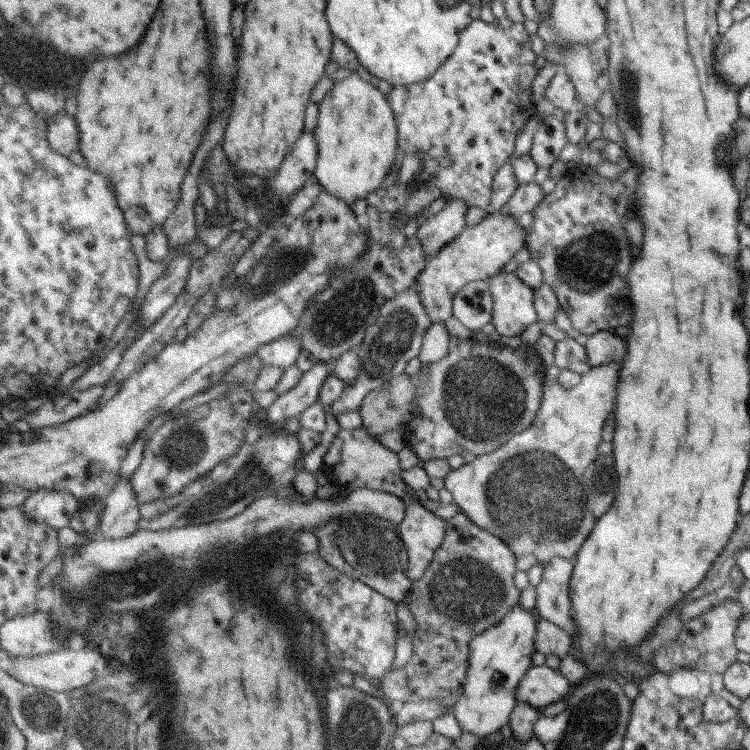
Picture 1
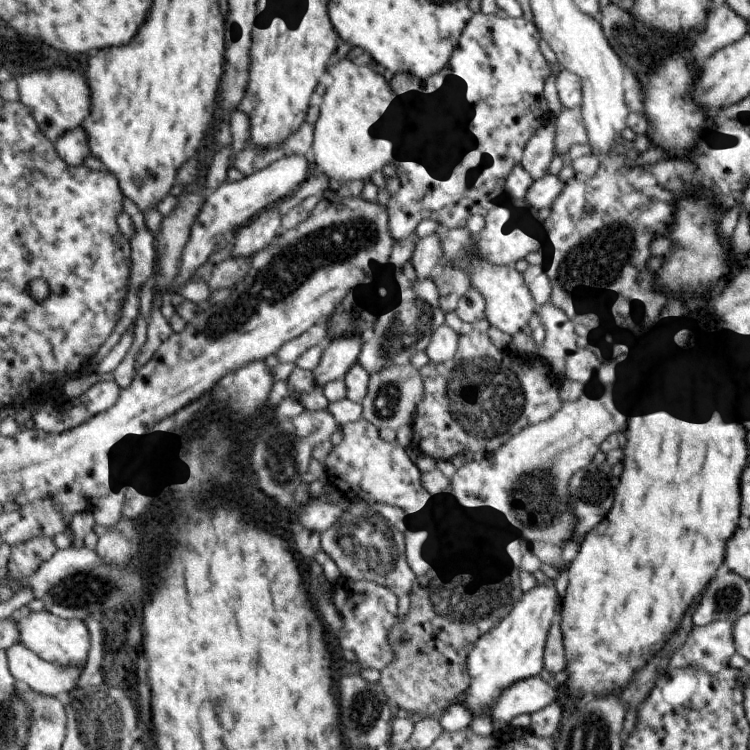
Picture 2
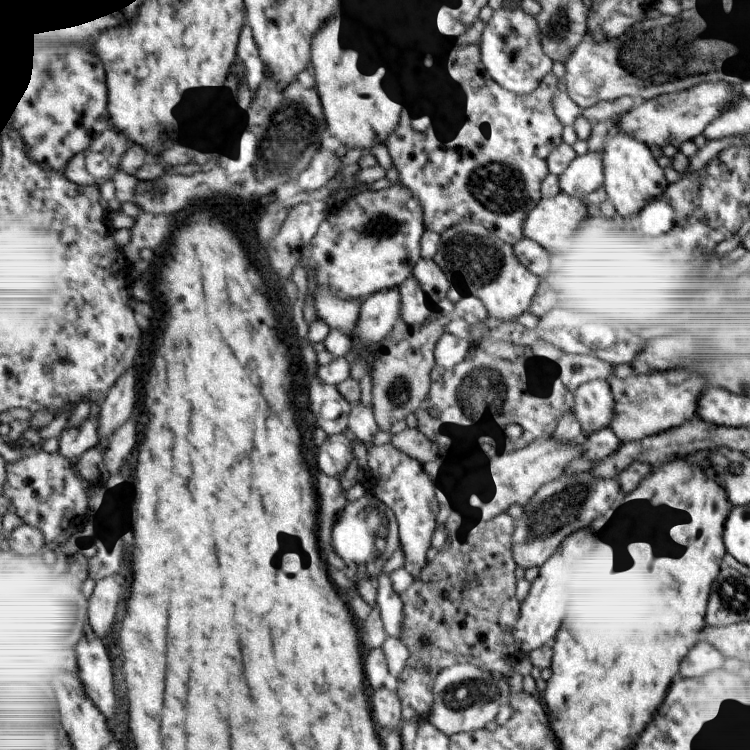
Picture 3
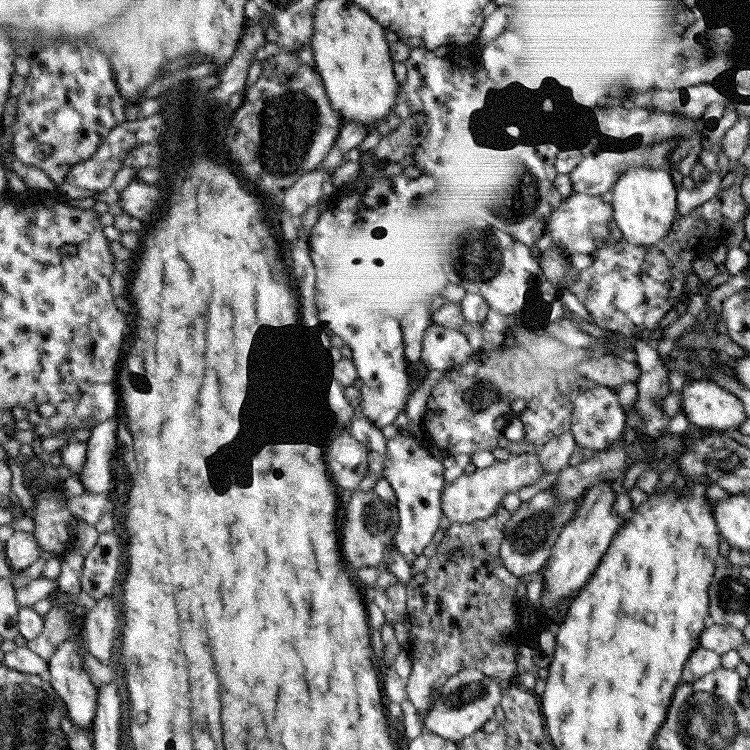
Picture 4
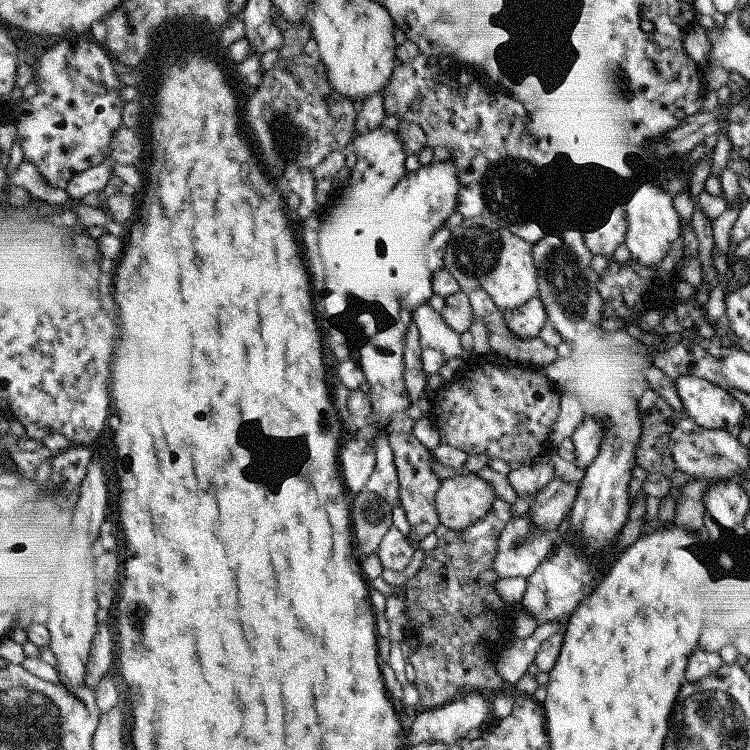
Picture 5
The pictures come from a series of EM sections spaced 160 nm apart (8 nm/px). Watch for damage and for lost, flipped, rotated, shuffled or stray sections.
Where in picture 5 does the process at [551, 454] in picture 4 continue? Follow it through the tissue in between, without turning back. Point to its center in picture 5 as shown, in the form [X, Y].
[530, 479]

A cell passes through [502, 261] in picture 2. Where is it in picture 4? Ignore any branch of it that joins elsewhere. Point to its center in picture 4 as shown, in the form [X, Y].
[582, 224]

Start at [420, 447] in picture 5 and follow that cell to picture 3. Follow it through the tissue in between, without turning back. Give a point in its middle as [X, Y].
[397, 478]

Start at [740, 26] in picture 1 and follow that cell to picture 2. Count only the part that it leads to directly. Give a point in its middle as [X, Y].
[739, 68]

